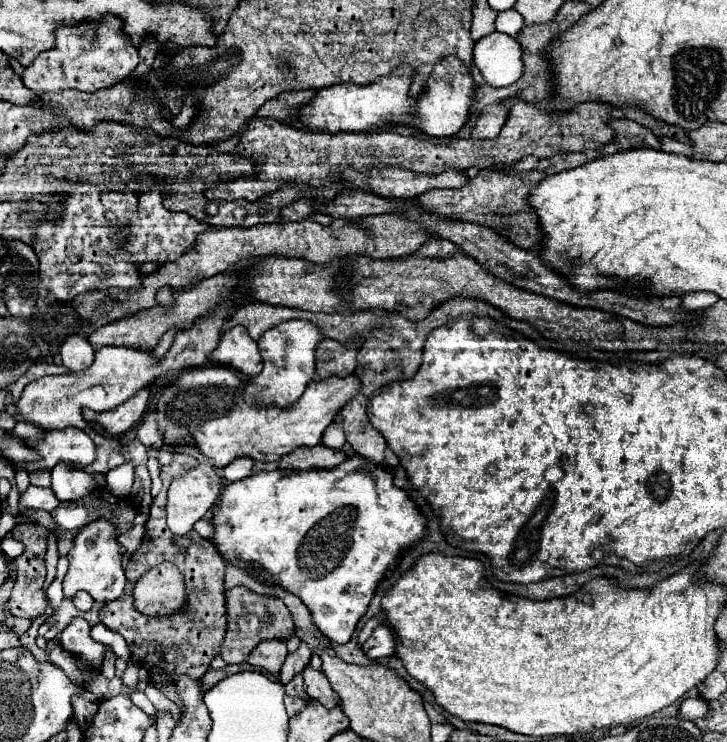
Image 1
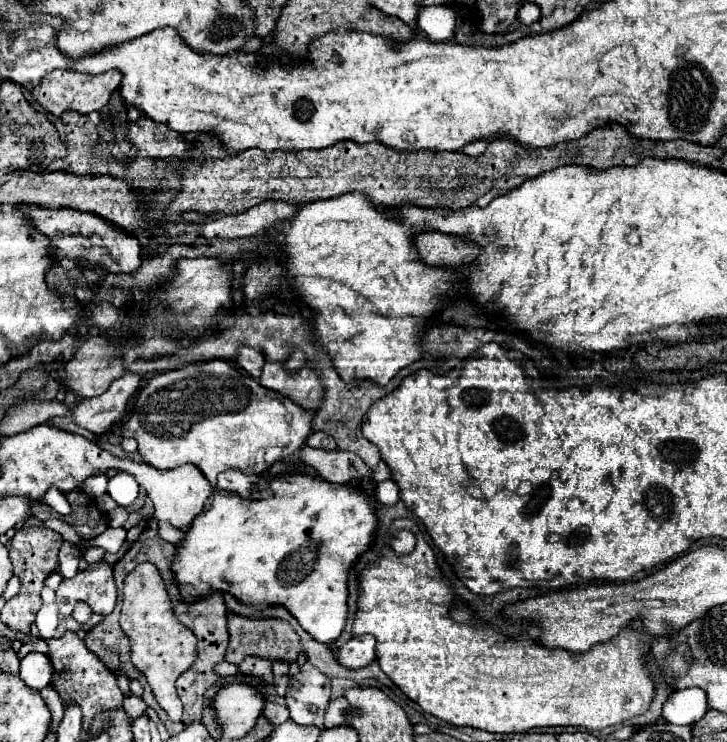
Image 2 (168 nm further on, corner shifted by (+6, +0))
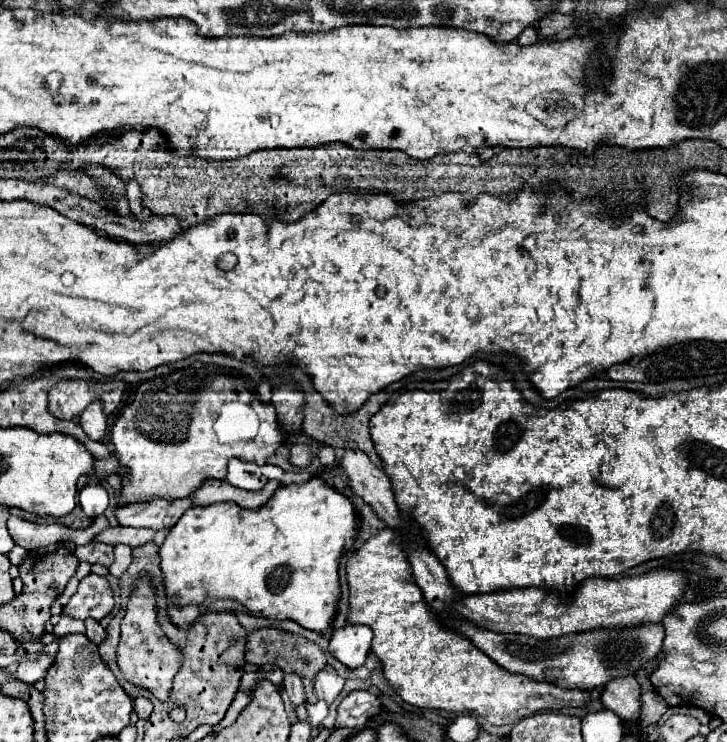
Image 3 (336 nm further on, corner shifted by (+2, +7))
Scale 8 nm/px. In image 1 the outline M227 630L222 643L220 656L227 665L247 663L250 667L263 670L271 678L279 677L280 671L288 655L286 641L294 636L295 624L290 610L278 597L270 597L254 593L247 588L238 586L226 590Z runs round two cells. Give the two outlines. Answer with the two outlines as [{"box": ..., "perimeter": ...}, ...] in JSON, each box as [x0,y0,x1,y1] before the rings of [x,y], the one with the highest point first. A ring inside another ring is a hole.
[{"box":[220,586,295,665],"perimeter":[[[238,586],[226,590],[227,630],[220,656],[227,665],[247,663],[248,656],[263,640],[287,641],[295,634],[290,610],[278,597],[254,593]]]},{"box":[247,640,288,678],"perimeter":[[[263,640],[248,656],[247,664],[257,670],[263,670],[271,678],[279,677],[280,671],[288,655],[286,641]]]}]

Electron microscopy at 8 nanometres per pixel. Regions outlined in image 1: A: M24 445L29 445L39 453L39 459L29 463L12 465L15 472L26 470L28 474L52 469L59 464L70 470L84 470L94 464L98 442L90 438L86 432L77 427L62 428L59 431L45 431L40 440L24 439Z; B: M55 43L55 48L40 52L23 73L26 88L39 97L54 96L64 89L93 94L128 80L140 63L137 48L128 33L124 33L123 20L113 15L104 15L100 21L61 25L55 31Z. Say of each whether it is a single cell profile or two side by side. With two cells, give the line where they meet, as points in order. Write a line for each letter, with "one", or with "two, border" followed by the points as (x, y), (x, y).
A: one
B: one

